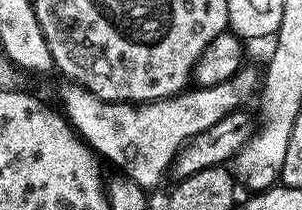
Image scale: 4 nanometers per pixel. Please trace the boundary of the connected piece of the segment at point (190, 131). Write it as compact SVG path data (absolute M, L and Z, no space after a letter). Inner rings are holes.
M250 64L239 67L237 73L229 80L212 86L201 86L188 88L181 94L175 94L171 98L159 98L156 102L143 102L130 104L127 102L106 102L83 86L67 84L63 90L63 108L67 122L72 130L91 148L100 159L108 158L115 165L116 171L130 176L134 182L141 184L144 190L151 192L159 181L168 177L171 169L171 162L177 156L177 152L186 144L190 138L197 136L197 132L205 132L205 128L213 128L217 120L229 116L234 110L240 109L242 104L256 97L261 86L261 70Z

